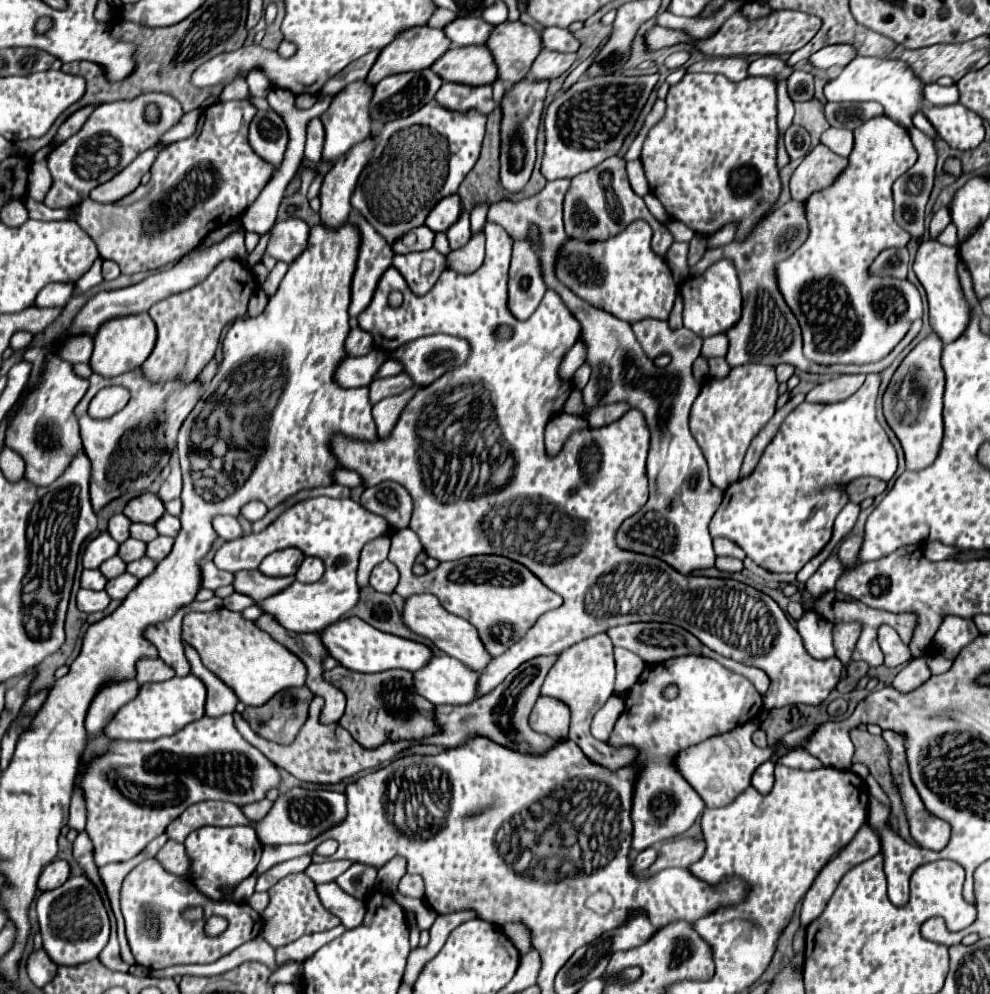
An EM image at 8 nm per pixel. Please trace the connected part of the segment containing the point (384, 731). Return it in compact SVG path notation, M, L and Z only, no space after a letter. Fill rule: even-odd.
M336 666L334 670L324 672L324 680L334 684L346 694L348 704L346 704L344 716L340 718L340 724L364 748L376 748L376 746L382 746L384 742L420 740L440 732L440 726L436 726L434 704L430 704L424 696L416 694L414 678L412 678L412 672L408 670L360 674L344 666Z

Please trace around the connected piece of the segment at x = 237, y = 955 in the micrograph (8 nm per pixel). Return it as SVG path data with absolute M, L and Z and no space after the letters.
M254 938L246 944L242 944L240 948L236 948L234 952L226 954L222 960L216 960L212 964L178 964L178 966L168 966L164 970L152 970L150 976L156 978L174 978L176 974L186 976L186 974L196 974L196 976L214 976L214 974L222 974L228 972L236 966L240 966L246 960L256 960L260 964L266 964L270 970L278 970L276 968L276 958L274 958L274 948L264 942L264 938Z

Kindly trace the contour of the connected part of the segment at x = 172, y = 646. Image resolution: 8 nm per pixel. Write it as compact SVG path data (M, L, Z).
M216 596L203 602L194 600L180 608L172 620L166 620L148 628L146 638L158 648L160 658L176 672L176 676L190 674L190 662L186 660L184 648L182 648L181 627L184 616L191 611L210 612L222 607L223 599Z

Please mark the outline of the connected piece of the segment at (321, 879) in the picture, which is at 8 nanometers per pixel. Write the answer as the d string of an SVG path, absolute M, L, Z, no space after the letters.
M336 860L336 862L322 862L322 864L310 864L304 874L312 878L314 884L326 884L336 880L342 872L346 872L352 866L350 860Z

